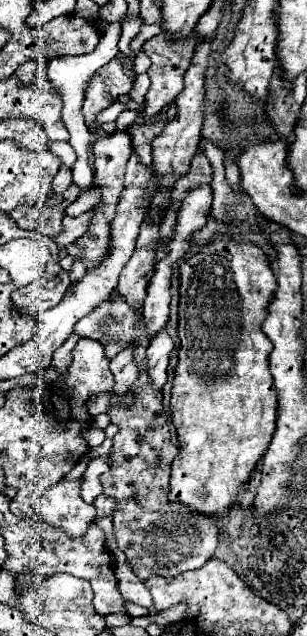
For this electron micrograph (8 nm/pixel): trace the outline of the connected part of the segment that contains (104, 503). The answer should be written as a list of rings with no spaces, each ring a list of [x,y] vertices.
[[[98,495],[96,501],[94,501],[94,507],[96,507],[96,517],[104,517],[104,515],[112,515],[116,511],[116,501],[108,495]]]

